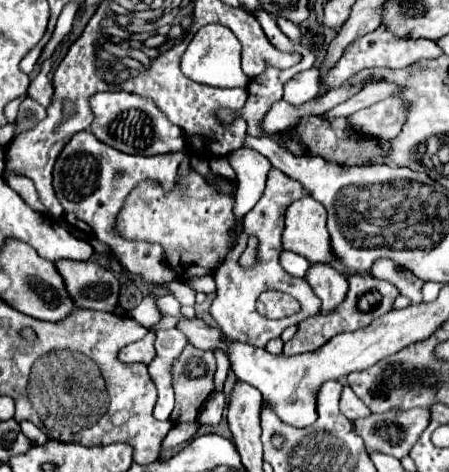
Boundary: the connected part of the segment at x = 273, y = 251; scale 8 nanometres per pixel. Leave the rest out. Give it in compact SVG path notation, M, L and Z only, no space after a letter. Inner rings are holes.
M276 167L270 169L268 175L268 183L266 189L260 197L260 201L254 205L254 209L250 213L244 215L244 229L236 241L236 249L232 249L228 253L228 257L224 259L224 263L216 269L214 279L216 279L216 297L212 301L210 313L216 319L218 327L224 331L224 337L228 339L240 339L244 343L252 343L254 347L264 347L270 339L280 337L280 333L290 327L290 325L298 325L302 319L308 319L312 315L316 315L320 311L320 299L316 299L312 287L308 285L306 279L296 279L292 275L288 275L282 267L280 267L280 251L282 251L282 231L284 231L284 213L286 209L302 199L310 195L300 183L296 183L294 179L288 179L282 171L276 171ZM248 235L256 235L260 239L260 247L258 247L258 265L254 269L244 269L238 265L238 259L246 247L246 239ZM266 289L278 289L284 291L288 295L292 295L294 299L298 299L300 303L300 311L294 313L292 317L286 319L266 319L256 311L256 299L262 291Z

